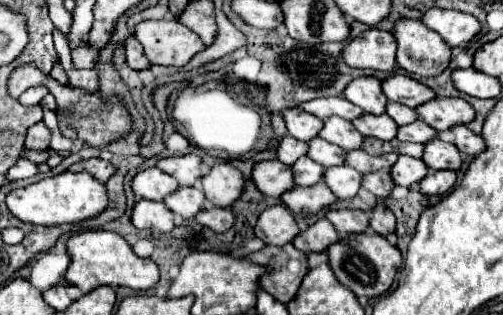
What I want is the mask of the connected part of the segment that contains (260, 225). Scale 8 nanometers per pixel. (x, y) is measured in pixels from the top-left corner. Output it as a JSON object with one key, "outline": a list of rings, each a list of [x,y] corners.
{"outline":[[[282,205],[264,209],[256,221],[254,235],[268,245],[286,245],[300,233],[292,213]]]}

